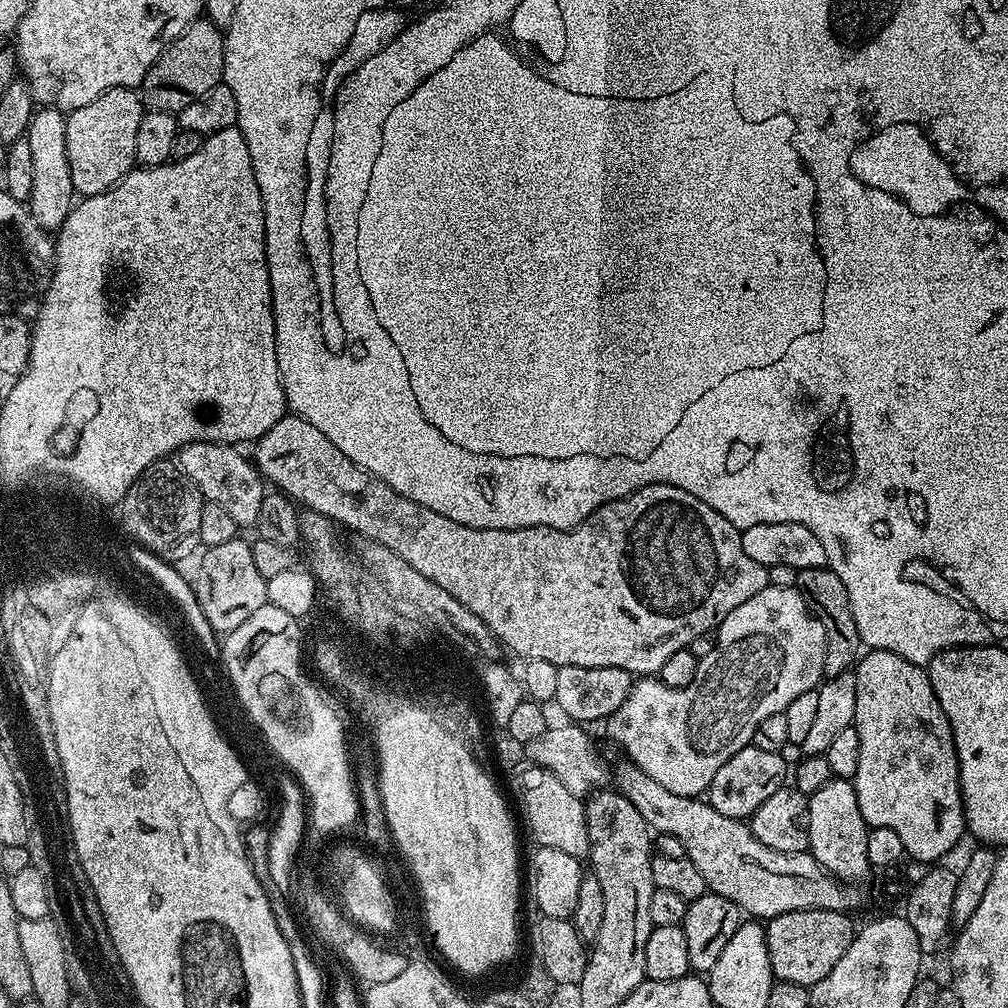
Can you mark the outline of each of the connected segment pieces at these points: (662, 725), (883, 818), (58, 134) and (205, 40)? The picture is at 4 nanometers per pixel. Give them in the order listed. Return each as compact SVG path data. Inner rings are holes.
M769 586L758 590L758 594L754 594L754 598L746 598L746 602L742 602L742 606L738 606L738 610L730 610L730 614L726 614L726 618L721 620L715 629L714 635L716 638L714 650L710 650L710 654L699 657L700 665L694 674L694 682L690 682L690 686L667 688L658 678L637 679L633 683L626 702L622 702L622 706L618 706L618 710L614 710L614 714L606 721L609 734L624 747L623 755L627 759L633 760L646 774L650 774L650 778L654 778L654 782L662 782L662 786L666 786L666 790L674 790L674 794L683 796L699 797L701 794L707 793L710 782L714 782L714 774L718 774L718 770L722 770L722 766L726 766L726 762L730 758L734 758L734 754L738 754L738 750L751 745L754 730L758 730L758 726L762 726L765 718L770 718L770 714L784 712L786 706L790 706L790 702L794 702L794 698L798 698L798 694L813 691L825 679L826 630L822 630L822 622L818 622L812 615L803 594L796 588Z
M873 648L857 659L854 671L858 686L854 727L858 730L858 742L862 742L854 783L862 818L869 828L894 830L894 834L902 838L902 846L909 857L921 860L924 866L935 865L966 836L960 763L950 722L921 665L906 662L906 658L893 652Z
M40 106L33 111L32 121L28 123L26 139L29 142L33 159L33 188L26 201L26 207L32 217L45 230L58 230L64 224L64 219L72 213L74 199L77 195L74 182L70 178L70 158L66 158L66 116L59 108Z
M201 18L194 21L181 36L174 38L174 42L165 46L160 57L156 59L156 64L150 66L150 70L146 74L146 78L140 83L138 91L145 109L178 114L183 108L190 106L190 102L194 102L194 98L202 98L202 94L206 94L206 90L214 90L214 86L221 83L223 78L224 32L217 28L211 20Z

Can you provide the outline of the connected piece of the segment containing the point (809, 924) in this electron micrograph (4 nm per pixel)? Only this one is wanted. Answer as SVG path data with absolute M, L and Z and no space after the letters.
M802 909L769 919L766 931L773 977L777 981L801 984L806 989L821 982L834 969L852 942L854 927L851 918L847 912Z

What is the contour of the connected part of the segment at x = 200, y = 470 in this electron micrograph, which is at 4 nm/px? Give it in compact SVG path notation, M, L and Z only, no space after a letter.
M194 442L180 449L178 453L178 467L183 472L184 477L200 491L205 501L224 507L230 513L230 518L234 518L237 526L244 526L244 524L255 525L260 518L262 498L266 491L266 481L260 475L255 463L249 457L247 460L240 451L239 447L230 444Z

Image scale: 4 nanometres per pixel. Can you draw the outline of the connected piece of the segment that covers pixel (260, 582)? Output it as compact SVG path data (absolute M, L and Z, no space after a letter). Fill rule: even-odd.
M237 538L206 548L202 570L204 592L197 591L196 598L206 622L216 634L233 632L246 622L246 618L250 618L250 614L254 614L254 610L268 603L268 582L262 574L258 574L258 566L254 566L252 545L247 539Z

